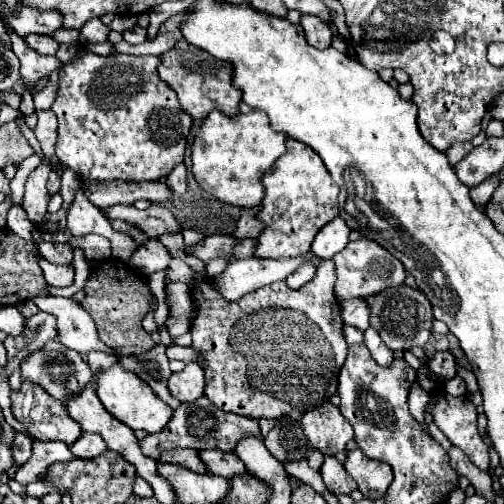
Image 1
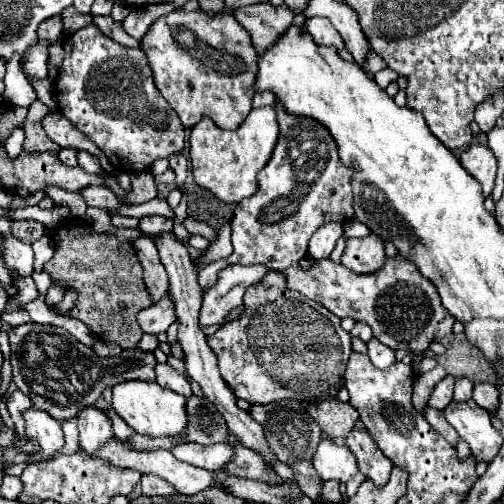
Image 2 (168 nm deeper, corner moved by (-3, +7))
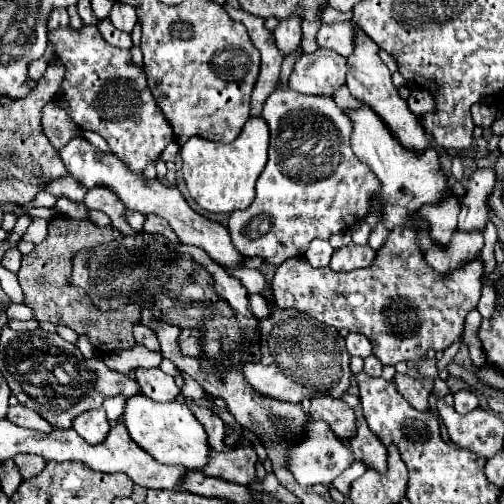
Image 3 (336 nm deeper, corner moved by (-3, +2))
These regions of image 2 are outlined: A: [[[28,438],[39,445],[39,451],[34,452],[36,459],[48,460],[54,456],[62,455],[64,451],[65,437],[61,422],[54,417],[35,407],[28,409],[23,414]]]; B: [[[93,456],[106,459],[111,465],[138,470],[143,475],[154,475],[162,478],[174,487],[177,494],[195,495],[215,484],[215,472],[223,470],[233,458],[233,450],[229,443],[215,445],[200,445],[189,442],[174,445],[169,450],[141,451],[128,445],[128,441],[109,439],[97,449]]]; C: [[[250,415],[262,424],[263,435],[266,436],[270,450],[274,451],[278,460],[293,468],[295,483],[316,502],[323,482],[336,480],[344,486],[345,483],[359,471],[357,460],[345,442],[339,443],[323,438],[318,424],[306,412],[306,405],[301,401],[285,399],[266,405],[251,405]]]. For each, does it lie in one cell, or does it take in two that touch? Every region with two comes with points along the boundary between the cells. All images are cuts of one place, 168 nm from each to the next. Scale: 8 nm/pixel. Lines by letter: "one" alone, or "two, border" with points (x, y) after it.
A: one
B: two, border (168, 450), (179, 460), (190, 462), (214, 472)
C: two, border (322, 437), (314, 449), (311, 460), (313, 468), (323, 481)

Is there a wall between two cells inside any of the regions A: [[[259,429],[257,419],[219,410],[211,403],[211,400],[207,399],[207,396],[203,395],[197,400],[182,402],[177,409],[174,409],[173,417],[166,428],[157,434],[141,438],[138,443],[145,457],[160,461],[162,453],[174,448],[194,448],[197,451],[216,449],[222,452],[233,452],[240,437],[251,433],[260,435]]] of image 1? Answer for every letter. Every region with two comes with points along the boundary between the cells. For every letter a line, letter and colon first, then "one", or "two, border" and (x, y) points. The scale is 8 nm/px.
A: one

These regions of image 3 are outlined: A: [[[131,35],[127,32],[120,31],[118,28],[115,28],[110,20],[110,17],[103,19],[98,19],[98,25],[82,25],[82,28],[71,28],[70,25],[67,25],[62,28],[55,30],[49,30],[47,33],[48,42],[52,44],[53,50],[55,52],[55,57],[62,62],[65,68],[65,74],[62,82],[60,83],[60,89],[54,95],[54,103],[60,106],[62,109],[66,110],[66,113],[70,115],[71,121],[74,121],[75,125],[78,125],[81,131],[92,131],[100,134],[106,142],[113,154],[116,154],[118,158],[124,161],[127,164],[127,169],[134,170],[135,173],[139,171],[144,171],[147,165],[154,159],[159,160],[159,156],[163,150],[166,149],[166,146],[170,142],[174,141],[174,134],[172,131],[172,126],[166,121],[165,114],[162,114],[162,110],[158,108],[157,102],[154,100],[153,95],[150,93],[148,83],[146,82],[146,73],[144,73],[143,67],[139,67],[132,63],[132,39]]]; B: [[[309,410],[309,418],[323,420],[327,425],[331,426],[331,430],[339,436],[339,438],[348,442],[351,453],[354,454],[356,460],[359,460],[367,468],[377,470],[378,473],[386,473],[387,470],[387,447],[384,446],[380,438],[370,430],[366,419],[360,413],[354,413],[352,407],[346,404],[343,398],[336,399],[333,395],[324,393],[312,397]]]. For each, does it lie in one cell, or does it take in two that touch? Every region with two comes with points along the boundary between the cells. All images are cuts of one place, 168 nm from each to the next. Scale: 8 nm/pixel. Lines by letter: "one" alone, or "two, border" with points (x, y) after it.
A: two, border (97, 25), (97, 30), (109, 43), (115, 47), (131, 51)
B: two, border (358, 414), (355, 420), (355, 433), (346, 440)

